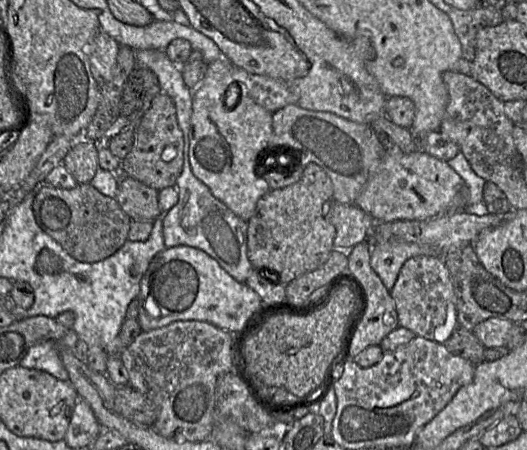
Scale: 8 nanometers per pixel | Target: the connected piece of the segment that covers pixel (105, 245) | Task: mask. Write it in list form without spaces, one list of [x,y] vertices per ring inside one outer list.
[[[90,183],[73,189],[43,185],[33,202],[33,214],[43,232],[59,243],[74,259],[84,263],[102,261],[128,240],[131,219],[116,199],[100,193]]]

